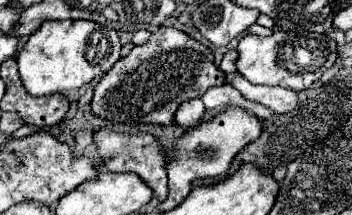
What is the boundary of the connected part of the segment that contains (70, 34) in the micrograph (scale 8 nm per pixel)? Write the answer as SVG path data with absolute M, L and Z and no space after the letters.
M44 21L18 53L18 69L30 95L42 97L64 93L90 83L96 75L104 75L120 59L120 39L114 29L94 21Z

